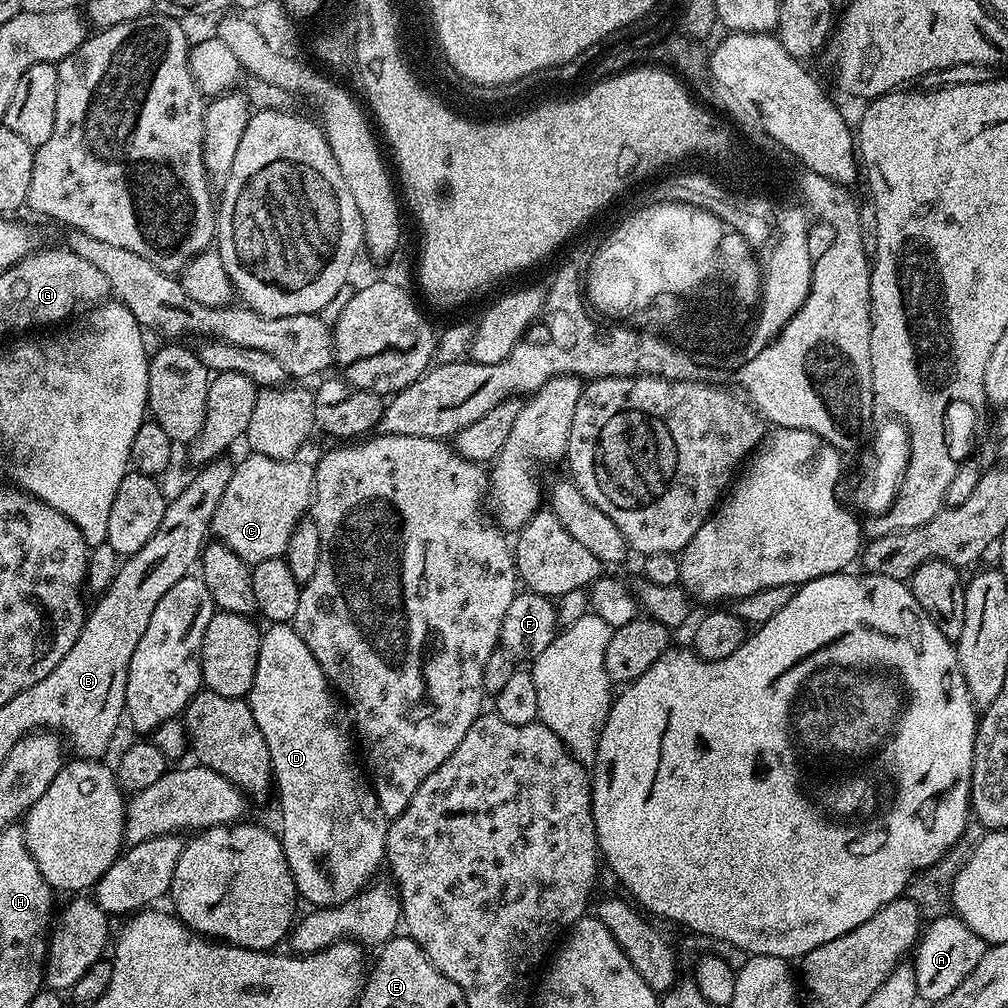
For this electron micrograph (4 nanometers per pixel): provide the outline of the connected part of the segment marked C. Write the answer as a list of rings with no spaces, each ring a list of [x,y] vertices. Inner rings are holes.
[[[252,452],[232,469],[230,486],[226,486],[226,494],[222,494],[218,510],[214,510],[211,535],[219,543],[230,546],[247,564],[281,558],[290,534],[294,534],[297,524],[311,509],[315,487],[313,465],[304,458],[275,460]]]

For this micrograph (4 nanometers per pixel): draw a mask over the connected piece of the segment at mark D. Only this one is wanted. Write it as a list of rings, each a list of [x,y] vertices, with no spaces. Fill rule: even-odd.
[[[291,623],[272,624],[263,629],[258,666],[246,699],[258,730],[262,730],[262,738],[266,738],[266,750],[270,750],[274,788],[277,793],[280,791],[278,835],[299,899],[309,900],[316,908],[336,907],[354,899],[369,886],[380,864],[382,868],[385,863],[389,821],[378,806],[376,793],[358,759],[353,725],[324,677],[322,666],[310,654],[310,646],[302,642]]]

